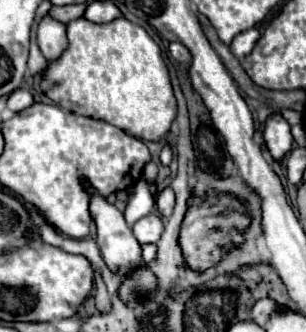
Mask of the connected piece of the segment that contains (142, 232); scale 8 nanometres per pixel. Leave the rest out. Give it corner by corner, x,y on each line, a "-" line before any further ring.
152,213
152,215
146,215
140,221
136,221
134,227
132,227
132,231
134,231
134,237
138,239
140,245
158,243
160,237
162,237
164,225
162,225
162,219

